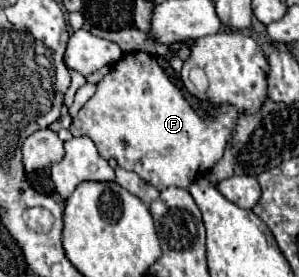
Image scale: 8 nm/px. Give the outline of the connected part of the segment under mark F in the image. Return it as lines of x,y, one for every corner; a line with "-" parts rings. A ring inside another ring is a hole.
134,52
122,56
98,82
96,94
72,118
70,132
92,138
102,158
114,158
156,190
168,186
188,188
196,174
210,172
222,158
238,114
232,104
220,104
210,114
200,116
180,88
170,82
156,58
146,52

